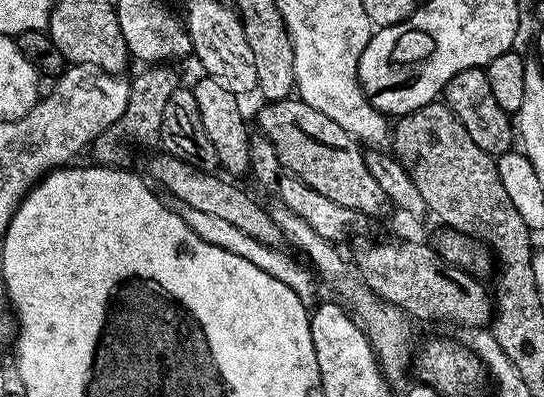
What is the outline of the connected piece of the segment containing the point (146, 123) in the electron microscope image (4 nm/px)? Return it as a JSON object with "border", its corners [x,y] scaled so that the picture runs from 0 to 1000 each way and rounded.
{"border":[[[309,159],[274,161],[265,169],[250,196],[241,196],[239,249],[224,300],[199,325],[188,343],[178,345],[173,358],[176,375],[175,403],[186,416],[204,416],[221,421],[230,413],[235,395],[235,375],[226,365],[226,355],[235,355],[244,345],[250,355],[259,355],[265,365],[279,365],[289,353],[296,353],[301,330],[301,292],[305,290],[305,259],[313,259],[313,239],[333,222],[335,204],[327,186],[316,176],[318,166]]]}

